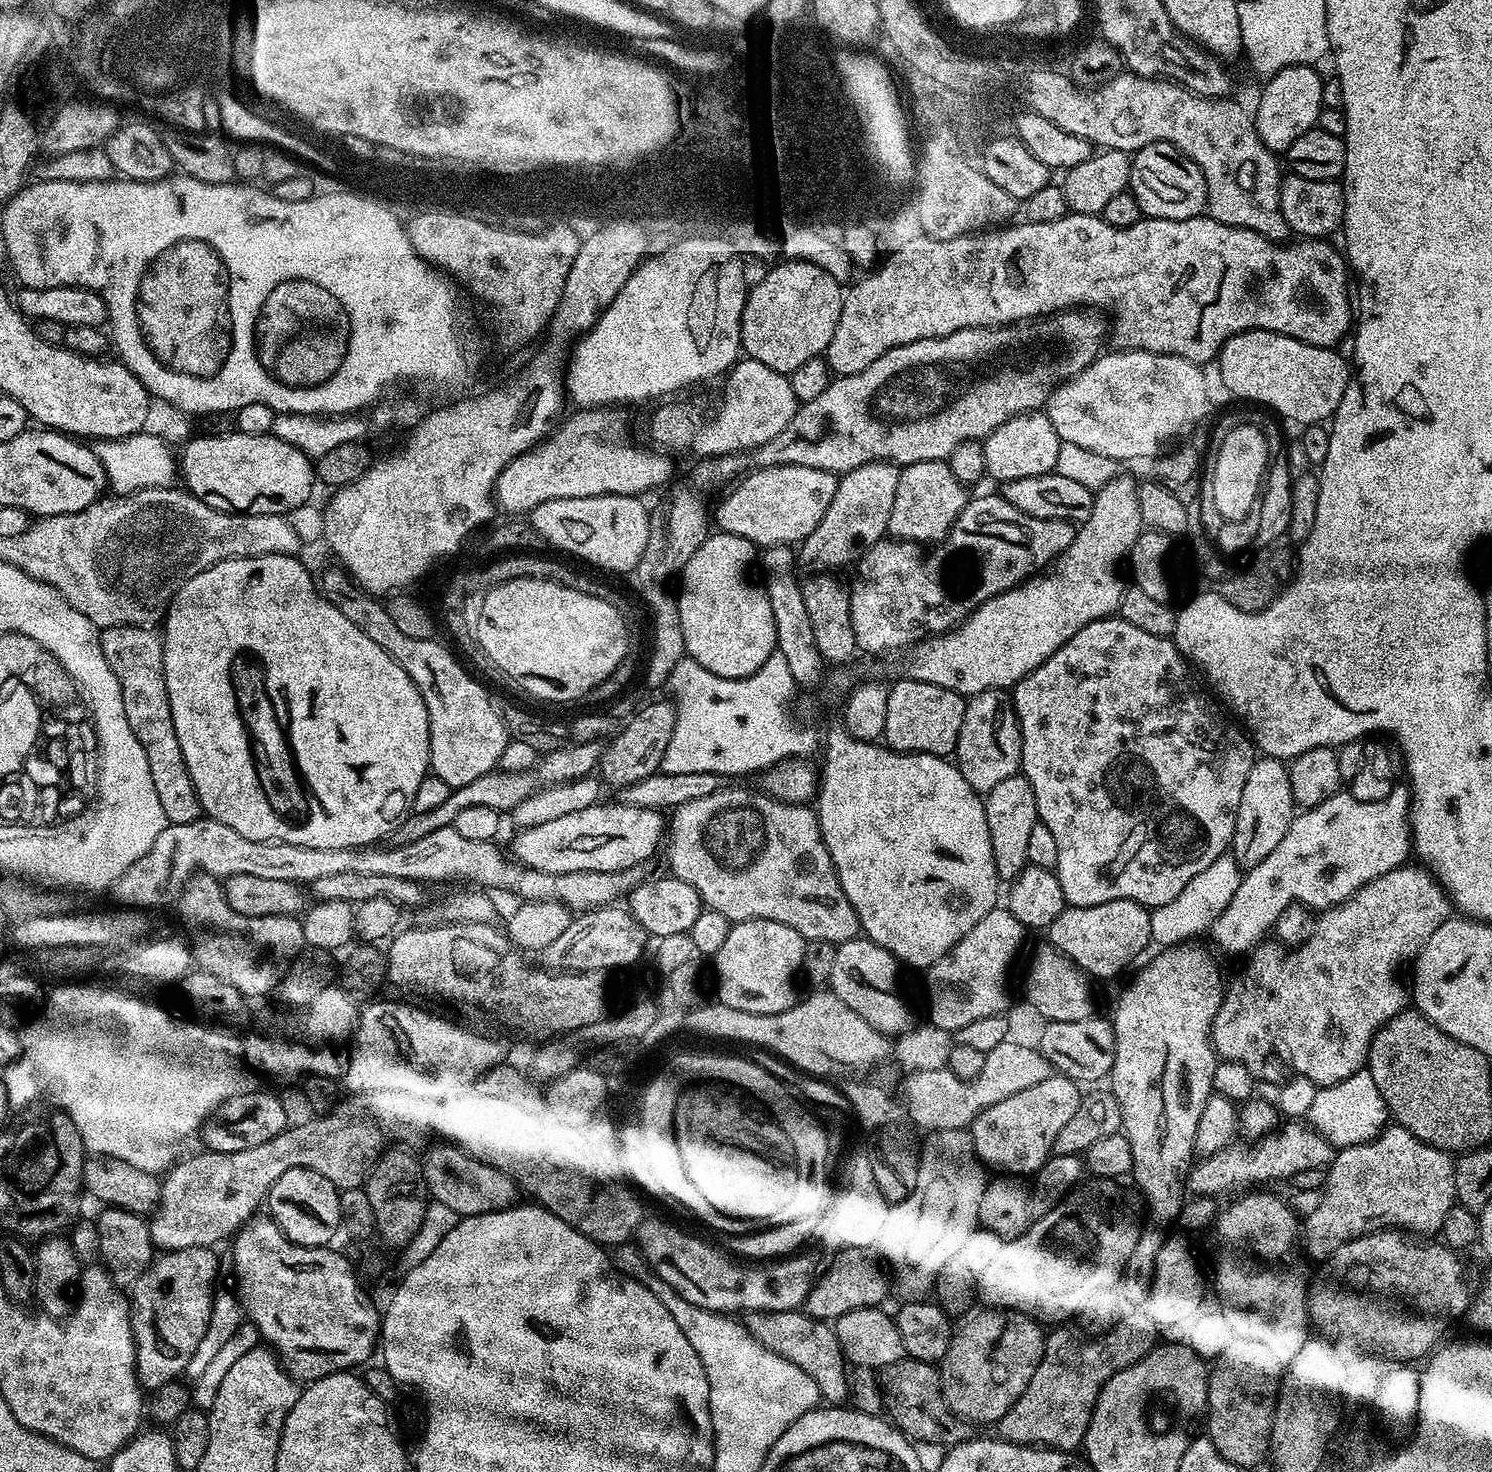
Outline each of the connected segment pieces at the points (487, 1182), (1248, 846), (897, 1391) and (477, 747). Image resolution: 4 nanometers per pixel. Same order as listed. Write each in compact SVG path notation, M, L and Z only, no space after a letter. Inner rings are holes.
M447 1142L437 1143L437 1148L422 1156L424 1180L433 1201L444 1208L457 1212L457 1217L477 1216L487 1212L496 1212L500 1208L510 1208L517 1203L518 1186L505 1172L492 1168L480 1160L475 1160L463 1148Z
M1261 755L1250 766L1250 775L1246 777L1246 786L1242 786L1242 802L1238 802L1238 814L1236 815L1236 825L1230 845L1231 855L1236 857L1236 863L1241 869L1252 868L1258 862L1266 858L1286 838L1286 830L1290 830L1294 817L1297 815L1298 805L1294 794L1290 790L1290 774L1288 764L1282 760L1275 760L1273 756Z
M905 1358L879 1373L880 1391L884 1394L886 1416L909 1440L955 1447L973 1439L974 1428L949 1410L940 1386L940 1373L931 1364Z
M328 576L324 580L324 584L322 580L323 591L332 604L338 606L338 610L342 610L342 614L346 614L346 618L350 618L350 622L354 622L354 626L358 626L358 630L362 630L362 634L366 634L366 638L378 642L378 646L382 646L382 650L389 652L400 663L402 670L406 670L406 674L410 674L414 686L418 686L428 711L428 729L430 730L428 755L431 771L438 778L442 778L442 782L446 782L452 789L466 786L466 782L474 782L474 778L482 778L482 774L493 771L499 765L502 754L510 743L510 737L508 727L504 725L501 709L499 707L496 709L492 705L487 690L452 657L450 649L443 648L439 644L439 639L419 640L402 634L402 630L398 630L398 626L394 626L394 621L390 619L387 607L381 601L379 604L376 601L379 599L375 595L365 592L351 579L348 580L343 580L340 576Z

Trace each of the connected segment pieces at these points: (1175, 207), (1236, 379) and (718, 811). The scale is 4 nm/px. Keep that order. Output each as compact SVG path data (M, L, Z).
M1166 142L1151 144L1135 152L1131 161L1128 188L1145 217L1154 220L1185 220L1205 211L1208 191L1204 172L1174 145Z
M1255 328L1253 332L1230 337L1220 347L1220 380L1225 390L1240 400L1253 400L1253 405L1263 406L1277 417L1285 416L1301 426L1316 426L1319 420L1335 416L1348 389L1350 364L1338 353L1336 348L1310 346L1298 338Z
M727 786L720 788L714 794L707 794L704 798L694 798L690 802L678 805L671 809L670 819L666 824L666 848L668 844L668 868L671 875L676 876L682 882L694 886L698 890L700 902L704 908L718 910L718 914L726 914L726 918L733 922L742 920L773 920L782 922L782 926L790 926L798 930L798 934L805 941L825 940L837 946L844 944L847 940L855 940L861 935L860 919L854 910L854 906L846 898L844 891L840 889L840 879L836 873L834 862L830 858L830 850L820 833L820 818L811 807L804 804L787 804L786 801L776 800L769 796L764 790L755 792L752 788L733 788Z

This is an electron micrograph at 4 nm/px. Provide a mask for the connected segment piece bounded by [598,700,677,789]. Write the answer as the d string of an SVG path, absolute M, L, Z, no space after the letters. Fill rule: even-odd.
M660 700L657 704L648 704L612 741L608 748L603 749L599 775L604 775L608 784L616 784L617 789L628 784L641 782L660 771L660 763L666 754L666 748L670 746L670 738L674 734L674 722L677 709L671 703Z

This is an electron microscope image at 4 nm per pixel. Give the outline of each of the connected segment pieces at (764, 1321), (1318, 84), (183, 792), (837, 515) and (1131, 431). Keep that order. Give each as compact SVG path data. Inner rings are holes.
M807 1311L794 1312L746 1312L743 1313L742 1323L744 1329L750 1333L762 1346L774 1350L782 1358L794 1362L800 1370L810 1374L816 1380L821 1397L826 1398L832 1406L844 1406L849 1403L848 1373L849 1365L844 1358L842 1346L836 1342L821 1354L820 1360L816 1355L820 1352L820 1340L836 1340L836 1330L831 1323L815 1320Z
M1299 64L1290 66L1281 72L1267 77L1264 89L1260 92L1260 101L1254 108L1254 119L1258 138L1271 152L1277 154L1287 153L1295 140L1302 138L1306 130L1317 127L1320 119L1320 110L1325 107L1324 80L1316 73L1315 67Z
M135 624L105 628L100 633L100 641L106 662L110 662L110 670L118 674L126 718L134 734L138 734L142 750L146 750L150 776L154 778L154 790L162 802L168 823L185 824L201 819L202 809L196 787L190 778L190 770L186 770L186 758L182 758L182 746L178 746L178 734L170 714L170 698L166 694L164 673L164 641L159 631L152 631L156 630Z
M882 460L843 473L826 514L822 514L822 522L799 545L799 563L809 564L812 570L855 565L868 549L889 535L890 510L894 510L894 490L898 490L899 477L900 468Z
M1112 350L1107 354L1101 354L1096 357L1096 361L1086 370L1082 370L1076 376L1071 376L1065 384L1059 384L1052 392L1052 397L1048 399L1046 405L1046 414L1054 426L1054 430L1060 435L1061 441L1074 443L1082 447L1083 450L1093 451L1095 454L1105 455L1106 458L1114 459L1117 462L1124 460L1144 460L1147 456L1155 457L1161 451L1160 447L1167 442L1171 436L1183 437L1191 424L1196 424L1208 412L1208 384L1204 381L1201 365L1190 362L1181 356L1167 356L1157 352L1137 352L1135 350Z

